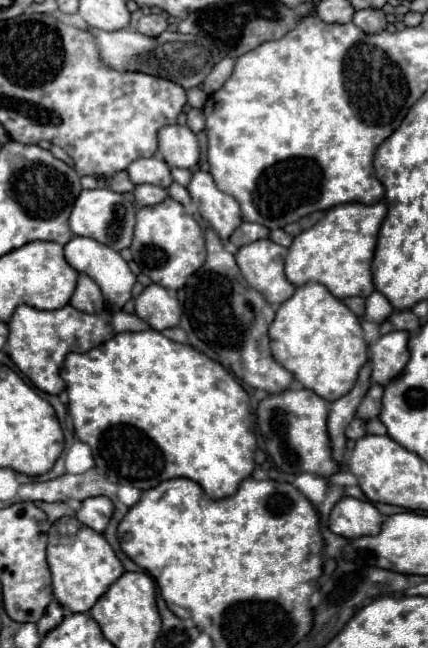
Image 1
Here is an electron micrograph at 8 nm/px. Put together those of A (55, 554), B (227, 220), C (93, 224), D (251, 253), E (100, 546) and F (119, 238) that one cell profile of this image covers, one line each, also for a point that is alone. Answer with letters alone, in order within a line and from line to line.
A E
B
C F
D

